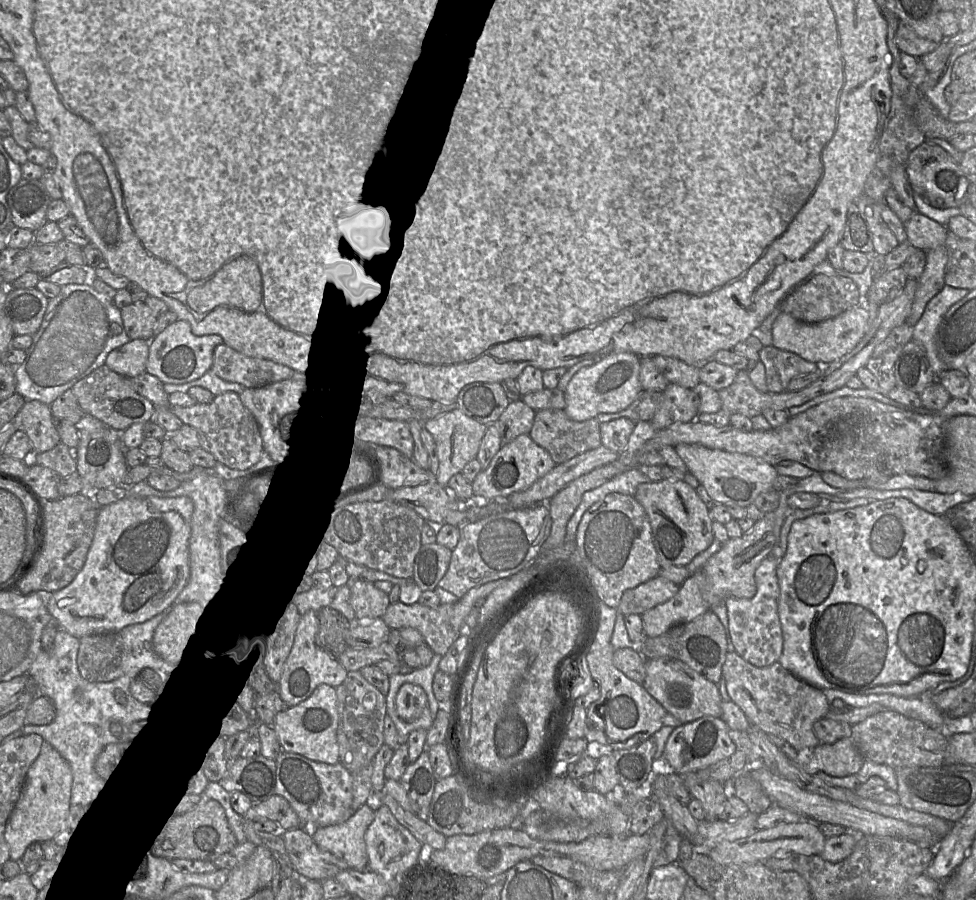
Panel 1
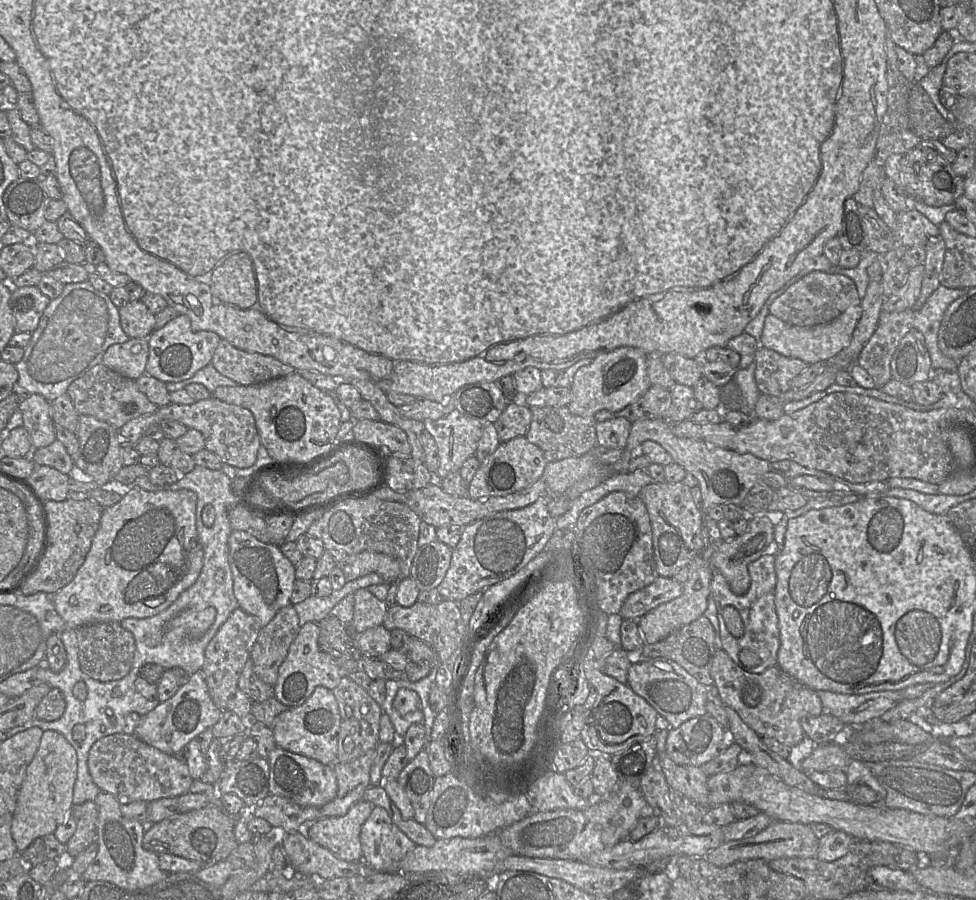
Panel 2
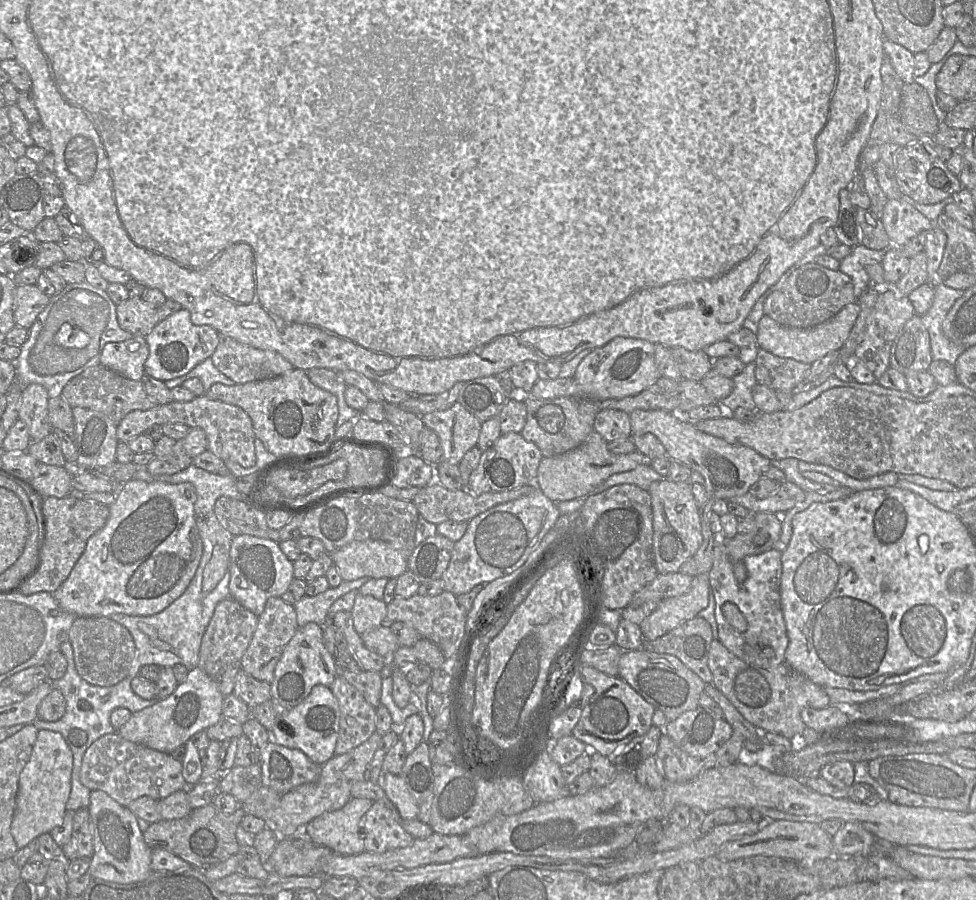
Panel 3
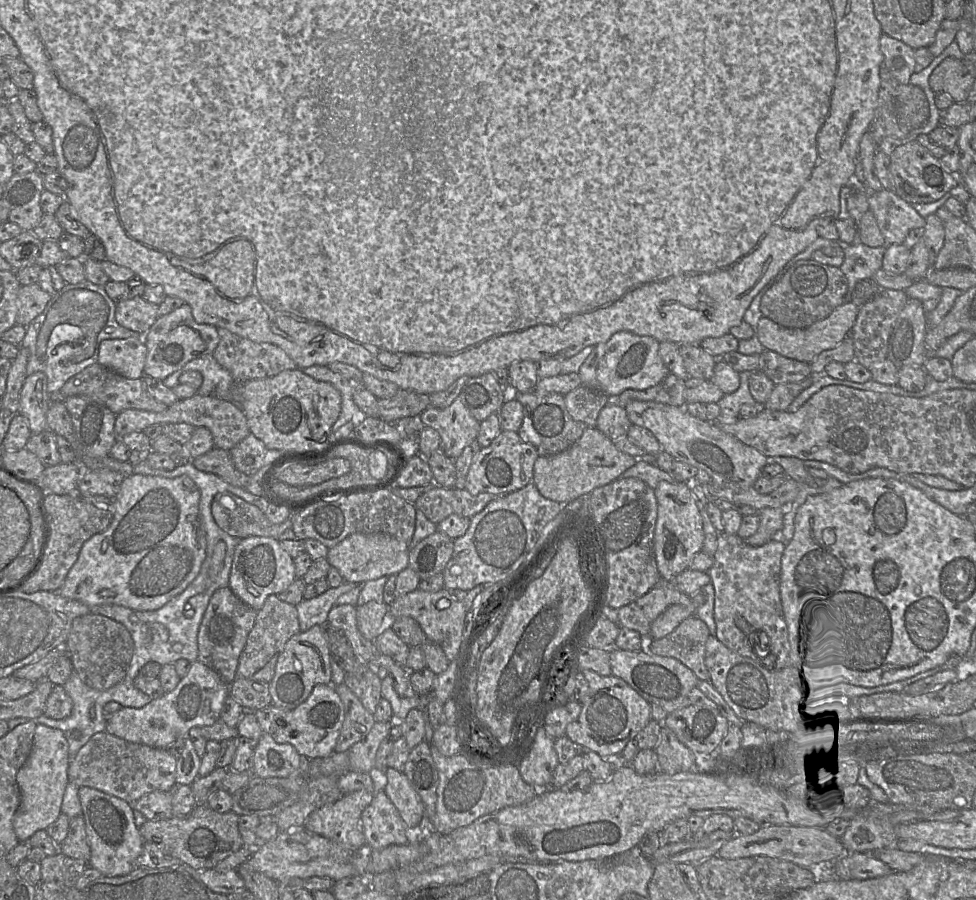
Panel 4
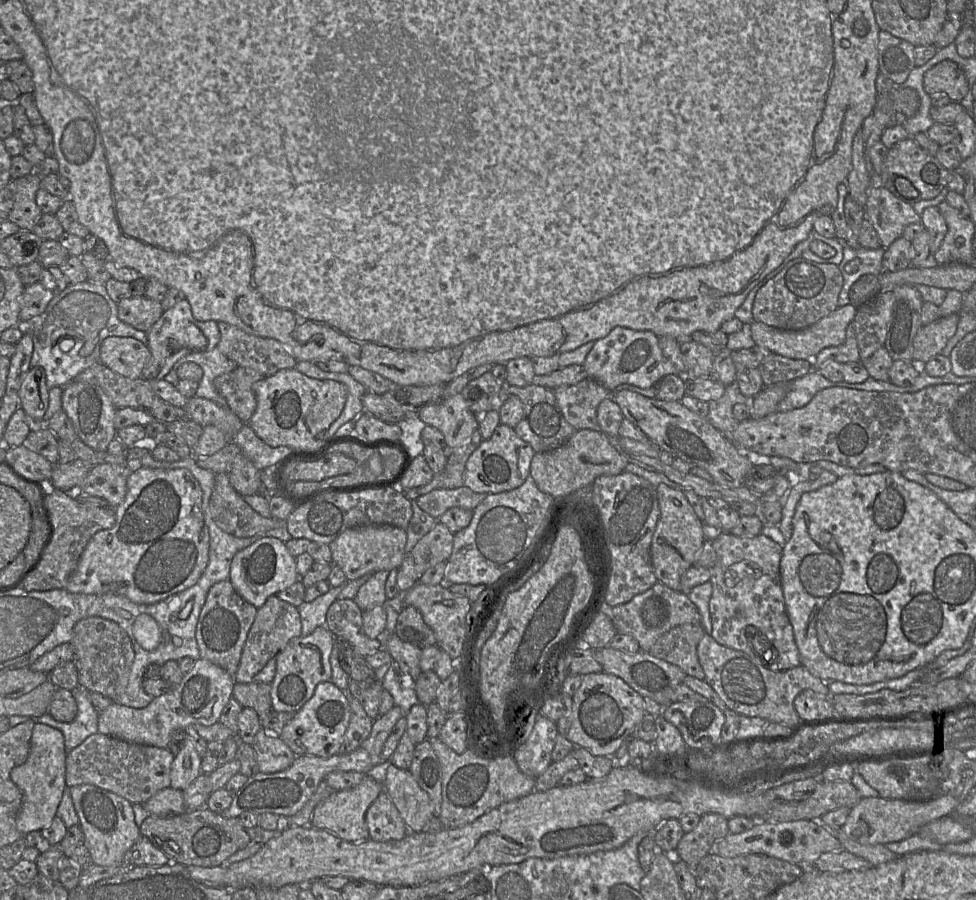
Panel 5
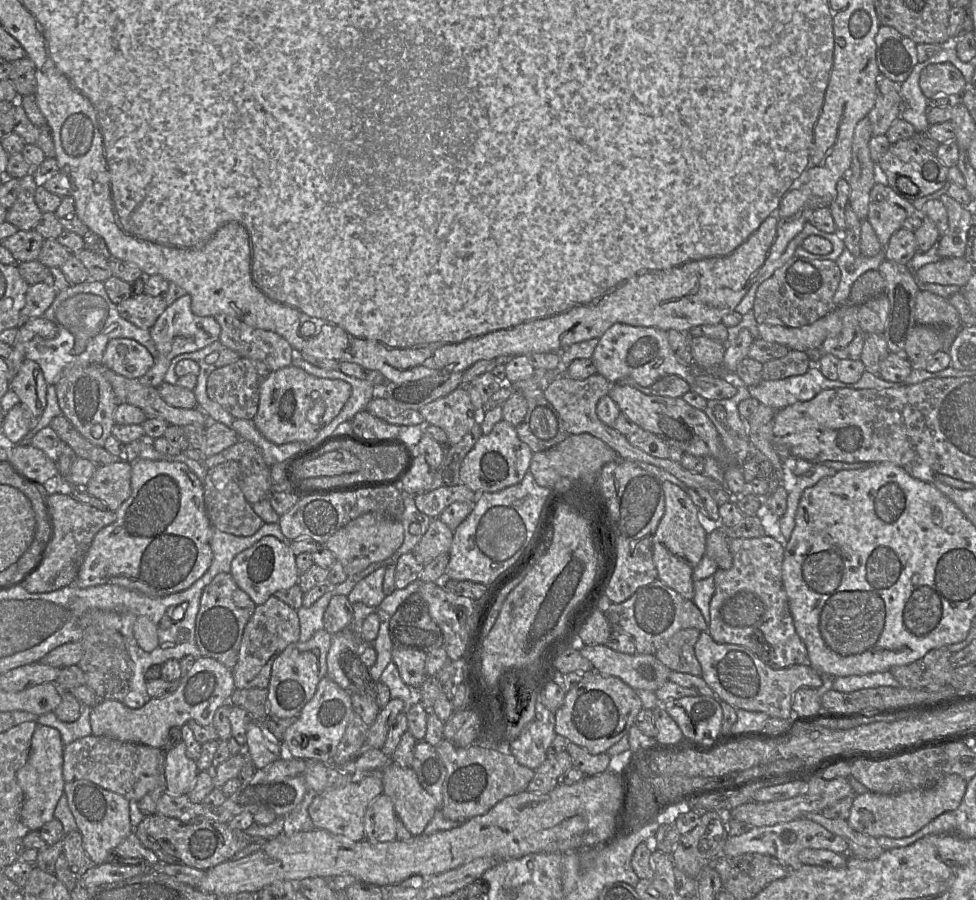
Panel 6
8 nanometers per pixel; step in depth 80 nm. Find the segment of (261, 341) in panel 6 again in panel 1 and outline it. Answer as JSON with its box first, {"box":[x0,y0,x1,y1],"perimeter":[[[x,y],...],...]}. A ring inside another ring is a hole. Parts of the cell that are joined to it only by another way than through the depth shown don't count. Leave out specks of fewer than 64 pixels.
{"box":[212,343,294,388],"perimeter":[[[222,343],[214,349],[212,370],[223,380],[256,388],[289,379],[294,371],[269,359],[248,357]]]}

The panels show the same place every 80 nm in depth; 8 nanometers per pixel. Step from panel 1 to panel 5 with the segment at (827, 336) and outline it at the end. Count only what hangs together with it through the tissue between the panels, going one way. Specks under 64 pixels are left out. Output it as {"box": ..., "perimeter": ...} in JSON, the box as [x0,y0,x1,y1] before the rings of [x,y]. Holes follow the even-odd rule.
{"box":[751,304,857,360],"perimeter":[[[851,304],[838,307],[829,315],[821,318],[802,330],[780,330],[762,322],[751,324],[752,337],[756,345],[766,348],[774,354],[791,359],[814,360],[824,348],[841,345],[846,338],[846,329],[857,314],[857,308]]]}

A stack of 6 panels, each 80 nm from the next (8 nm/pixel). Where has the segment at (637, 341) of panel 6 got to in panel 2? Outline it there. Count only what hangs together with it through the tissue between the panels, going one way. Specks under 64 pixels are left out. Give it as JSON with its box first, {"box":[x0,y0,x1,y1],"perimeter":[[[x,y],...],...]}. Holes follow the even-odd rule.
{"box":[571,347,651,417],"perimeter":[[[618,347],[601,353],[593,361],[581,367],[571,383],[571,413],[582,417],[594,417],[601,410],[617,412],[637,401],[651,387],[647,376],[647,355],[634,347]]]}

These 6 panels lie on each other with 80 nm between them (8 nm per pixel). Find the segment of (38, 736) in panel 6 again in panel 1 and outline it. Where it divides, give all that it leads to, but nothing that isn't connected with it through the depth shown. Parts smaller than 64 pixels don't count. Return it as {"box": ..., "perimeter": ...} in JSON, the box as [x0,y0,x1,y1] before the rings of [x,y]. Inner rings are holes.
{"box":[5,740,72,861],"perimeter":[[[44,740],[39,756],[28,770],[20,798],[6,825],[5,840],[10,848],[10,859],[20,861],[30,844],[54,838],[72,803],[72,782],[69,763]]]}

